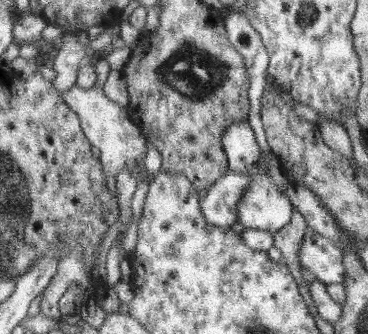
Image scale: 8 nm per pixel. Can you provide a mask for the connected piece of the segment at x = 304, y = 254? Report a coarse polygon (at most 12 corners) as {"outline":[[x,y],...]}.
{"outline":[[307,230],[299,263],[323,284],[344,283],[342,250]]}

